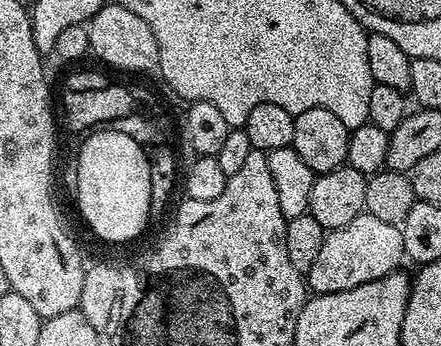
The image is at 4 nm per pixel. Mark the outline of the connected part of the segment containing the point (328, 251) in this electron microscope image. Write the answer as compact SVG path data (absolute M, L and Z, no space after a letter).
M365 210L360 216L353 218L353 222L330 229L324 235L321 251L305 274L305 283L315 294L353 290L357 286L365 286L365 282L385 278L396 271L402 265L399 263L404 263L404 260L402 227L381 222L381 218L373 218Z

